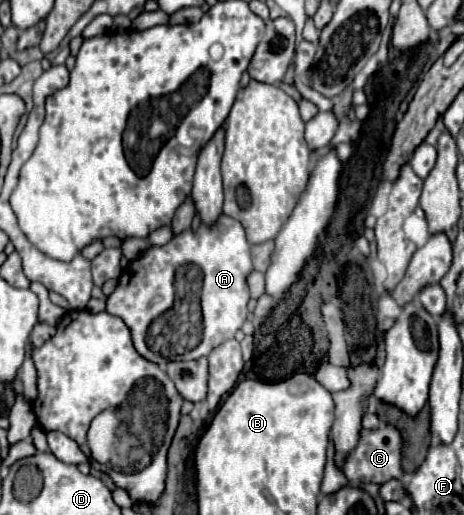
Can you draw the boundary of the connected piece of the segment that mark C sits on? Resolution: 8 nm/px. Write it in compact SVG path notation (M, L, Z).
M381 425L377 429L361 429L359 431L359 441L353 451L345 457L341 469L349 483L353 485L363 485L363 483L381 483L389 479L401 479L403 469L401 469L401 449L403 449L403 439L401 431L395 425Z

